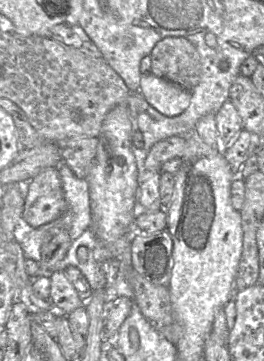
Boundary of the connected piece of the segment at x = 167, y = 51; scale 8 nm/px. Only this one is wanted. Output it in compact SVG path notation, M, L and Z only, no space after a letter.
M166 37L151 52L152 72L157 77L192 91L200 82L201 63L195 46L185 37Z

